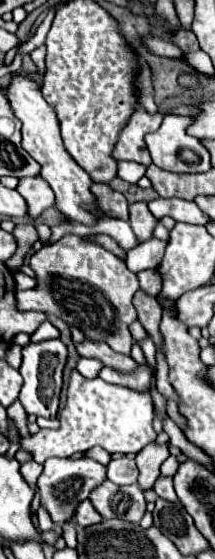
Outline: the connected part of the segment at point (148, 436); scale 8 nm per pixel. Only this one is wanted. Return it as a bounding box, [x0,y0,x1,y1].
[21,371,157,463]

